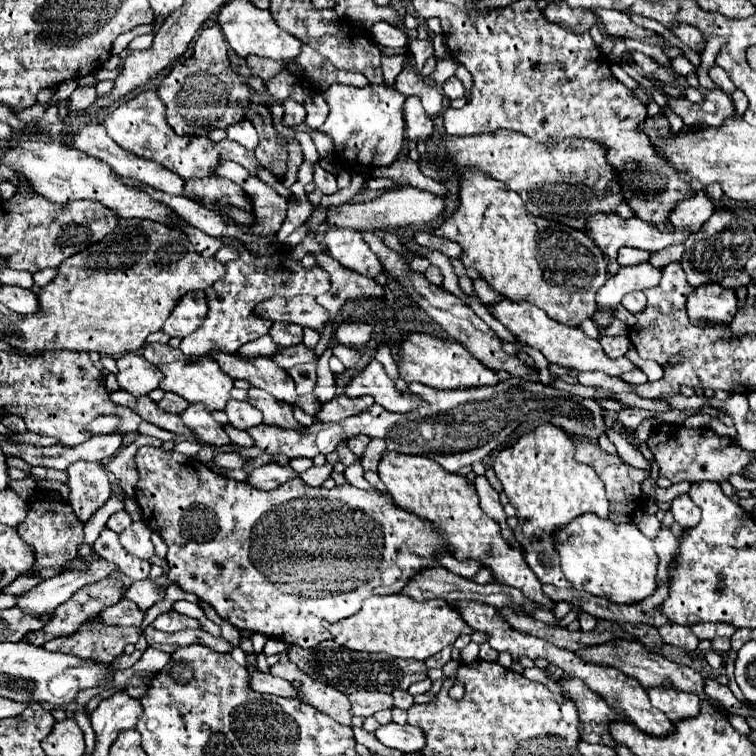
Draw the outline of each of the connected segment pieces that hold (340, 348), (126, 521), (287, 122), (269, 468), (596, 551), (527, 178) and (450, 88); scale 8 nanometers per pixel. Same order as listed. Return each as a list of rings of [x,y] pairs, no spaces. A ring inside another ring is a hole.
[[[333,343],[331,345],[331,351],[335,357],[341,359],[341,363],[345,367],[353,367],[357,363],[357,351],[353,351],[351,347],[345,347],[345,345],[339,345],[339,343]]]
[[[123,509],[123,511],[117,511],[117,513],[113,513],[111,517],[109,517],[109,521],[107,521],[107,527],[109,529],[113,529],[115,533],[121,533],[125,527],[129,527],[131,525],[131,515]]]
[[[287,98],[282,106],[285,110],[282,124],[285,127],[295,129],[305,122],[306,111],[302,104],[295,102],[292,98]]]
[[[267,463],[255,471],[249,473],[247,483],[263,489],[263,491],[271,491],[277,489],[279,485],[283,485],[285,481],[289,481],[291,477],[297,477],[297,473],[293,471],[291,465],[279,465],[279,463]]]
[[[585,513],[559,527],[553,535],[553,543],[561,557],[561,569],[577,591],[587,591],[613,603],[635,603],[653,595],[657,589],[657,553],[651,539],[633,523],[613,523],[611,519]]]
[[[481,133],[471,137],[445,137],[449,159],[459,165],[473,165],[489,173],[493,179],[503,181],[507,187],[517,191],[521,199],[525,201],[525,207],[529,213],[553,219],[557,223],[569,225],[573,229],[581,229],[587,225],[587,217],[591,213],[615,213],[615,207],[623,203],[623,193],[619,193],[619,173],[615,173],[615,167],[607,163],[607,147],[599,145],[591,139],[579,139],[569,137],[559,143],[537,143],[529,137],[523,137],[523,133]]]
[[[451,77],[451,79],[447,79],[443,83],[443,93],[449,99],[457,99],[457,97],[463,97],[465,95],[465,87],[463,87],[463,83],[457,77]]]

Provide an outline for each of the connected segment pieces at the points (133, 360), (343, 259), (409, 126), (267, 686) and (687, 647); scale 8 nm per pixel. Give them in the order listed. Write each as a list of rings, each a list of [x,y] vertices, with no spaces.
[[[127,353],[121,359],[117,359],[117,381],[123,391],[129,391],[135,397],[147,395],[151,389],[159,385],[163,379],[163,373],[155,369],[143,355],[139,353]]]
[[[329,229],[325,233],[325,245],[335,261],[355,273],[377,277],[377,273],[383,271],[377,255],[369,249],[361,233],[355,229]]]
[[[411,95],[407,97],[403,105],[403,119],[405,119],[405,137],[417,141],[417,139],[429,139],[433,133],[433,121],[423,111],[419,97]]]
[[[253,671],[249,673],[249,681],[251,681],[251,689],[257,689],[259,693],[273,693],[273,695],[281,695],[281,697],[295,697],[297,691],[291,683],[273,677],[271,673],[261,673],[261,671]]]
[[[667,623],[663,627],[659,627],[659,635],[667,645],[679,647],[683,651],[695,651],[699,639],[691,633],[689,627],[683,625],[675,625],[675,623]]]

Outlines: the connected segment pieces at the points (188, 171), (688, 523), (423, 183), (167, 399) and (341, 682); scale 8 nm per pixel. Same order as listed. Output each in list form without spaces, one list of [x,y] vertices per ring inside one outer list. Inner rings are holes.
[[[147,89],[147,91],[139,93],[135,99],[111,109],[107,113],[103,125],[109,133],[109,137],[117,145],[121,145],[123,149],[131,151],[137,157],[145,157],[145,159],[165,165],[167,169],[179,173],[183,179],[213,177],[215,175],[213,169],[219,165],[221,159],[233,159],[235,163],[249,169],[251,175],[255,175],[255,169],[259,167],[259,163],[253,157],[253,151],[247,151],[239,143],[231,143],[227,139],[223,139],[221,143],[211,143],[205,137],[179,137],[171,129],[171,125],[167,125],[167,121],[165,121],[165,105],[163,105],[163,101],[159,101],[157,89]]]
[[[679,495],[671,501],[671,507],[669,511],[673,513],[675,521],[683,527],[683,529],[689,529],[689,527],[695,527],[699,523],[699,517],[701,517],[701,509],[687,497],[687,495]]]
[[[401,157],[399,161],[395,161],[393,165],[389,167],[383,167],[383,169],[375,169],[373,175],[379,175],[379,177],[389,177],[401,185],[413,185],[417,189],[425,189],[425,191],[431,191],[435,195],[445,195],[445,189],[443,185],[439,185],[437,181],[425,177],[419,169],[419,165],[415,161],[411,161],[409,157]]]
[[[165,393],[165,397],[157,403],[163,411],[169,411],[169,413],[181,413],[189,407],[187,401],[183,401],[183,397],[177,397],[177,393]]]
[[[321,641],[311,649],[303,649],[297,645],[289,645],[289,659],[311,679],[323,681],[325,685],[335,685],[341,693],[349,695],[353,691],[383,691],[391,693],[395,689],[409,689],[409,685],[427,679],[427,665],[425,661],[405,661],[387,657],[385,653],[359,653],[351,649],[343,649],[335,641]]]

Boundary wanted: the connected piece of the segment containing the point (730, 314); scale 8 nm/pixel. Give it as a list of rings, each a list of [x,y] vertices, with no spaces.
[[[717,283],[701,285],[701,287],[697,287],[697,289],[689,295],[689,299],[687,299],[687,313],[689,313],[689,319],[691,319],[695,325],[709,325],[709,323],[729,325],[731,319],[733,319],[735,313],[737,313],[737,297],[735,297],[735,291],[733,291],[733,289],[723,289],[723,287],[717,285]]]

